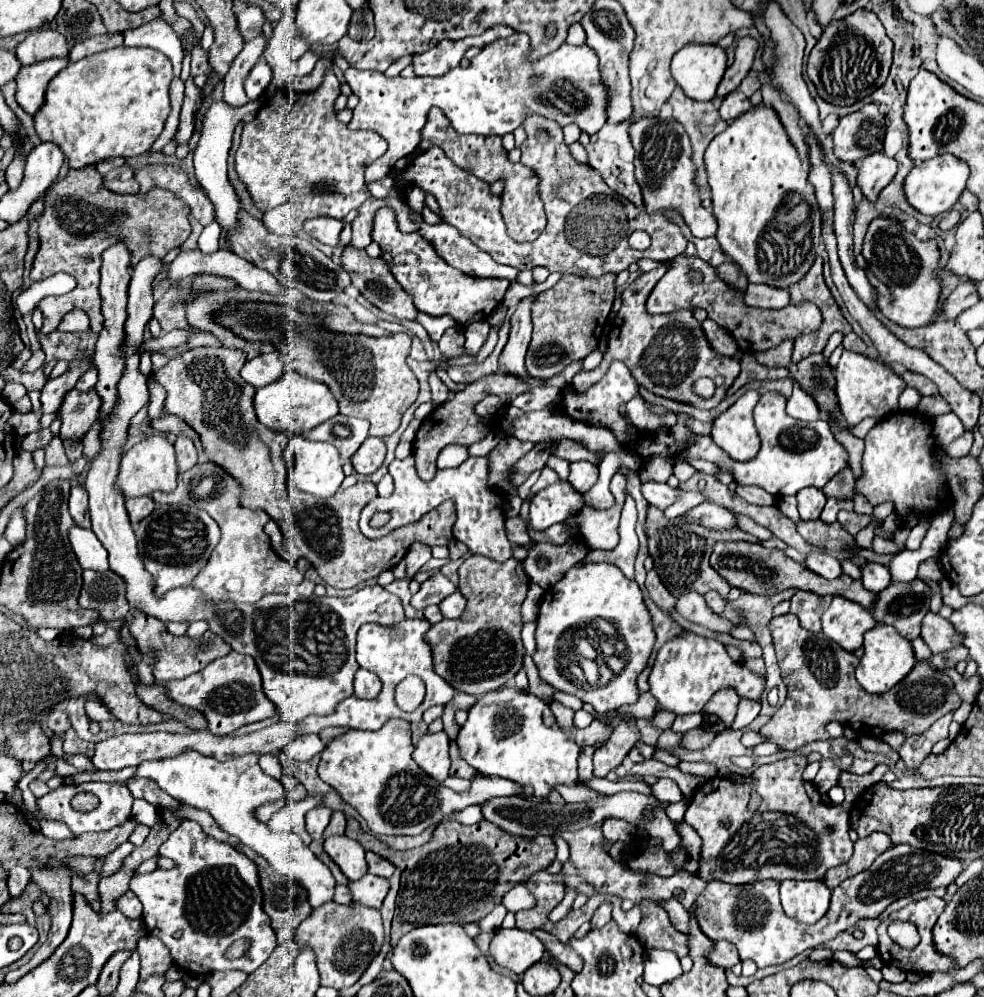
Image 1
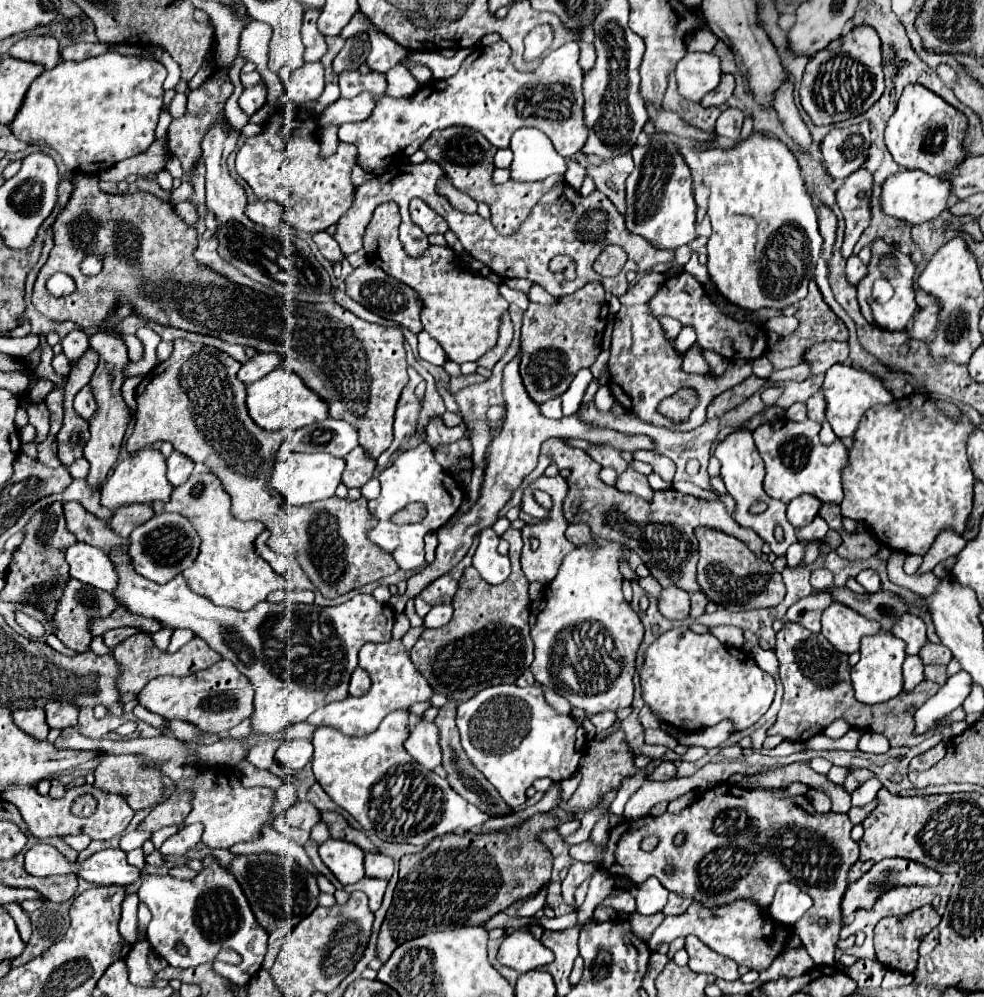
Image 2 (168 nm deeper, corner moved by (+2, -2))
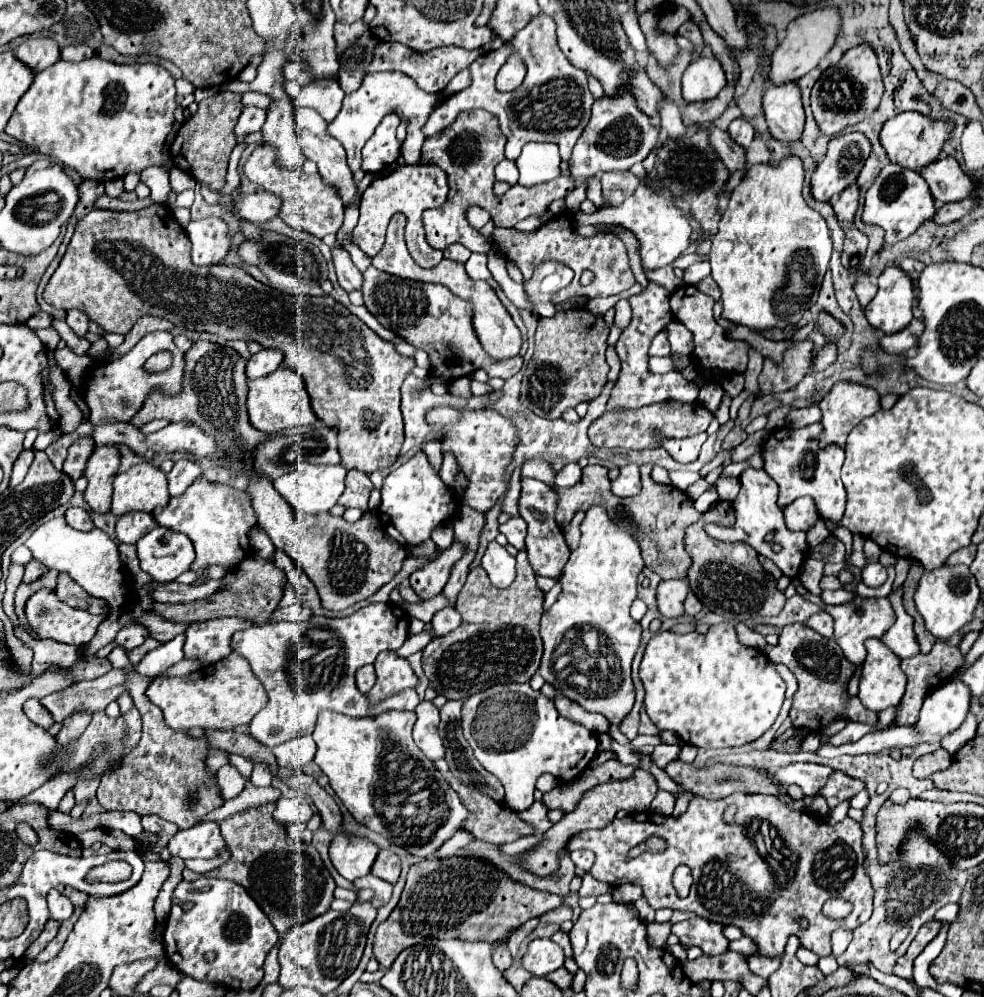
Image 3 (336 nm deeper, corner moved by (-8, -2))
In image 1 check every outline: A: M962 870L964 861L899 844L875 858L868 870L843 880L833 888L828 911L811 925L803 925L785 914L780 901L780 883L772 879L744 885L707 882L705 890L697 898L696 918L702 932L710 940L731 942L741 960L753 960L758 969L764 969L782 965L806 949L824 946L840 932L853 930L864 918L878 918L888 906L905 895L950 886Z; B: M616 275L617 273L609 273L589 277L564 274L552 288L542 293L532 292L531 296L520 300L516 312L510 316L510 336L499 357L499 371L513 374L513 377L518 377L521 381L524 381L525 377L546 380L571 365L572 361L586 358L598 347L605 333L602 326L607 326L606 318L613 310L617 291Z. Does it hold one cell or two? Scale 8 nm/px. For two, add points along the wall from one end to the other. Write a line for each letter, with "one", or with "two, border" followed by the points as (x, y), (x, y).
A: one
B: two, border (538, 293), (532, 305), (532, 330), (524, 357), (524, 366), (529, 376)

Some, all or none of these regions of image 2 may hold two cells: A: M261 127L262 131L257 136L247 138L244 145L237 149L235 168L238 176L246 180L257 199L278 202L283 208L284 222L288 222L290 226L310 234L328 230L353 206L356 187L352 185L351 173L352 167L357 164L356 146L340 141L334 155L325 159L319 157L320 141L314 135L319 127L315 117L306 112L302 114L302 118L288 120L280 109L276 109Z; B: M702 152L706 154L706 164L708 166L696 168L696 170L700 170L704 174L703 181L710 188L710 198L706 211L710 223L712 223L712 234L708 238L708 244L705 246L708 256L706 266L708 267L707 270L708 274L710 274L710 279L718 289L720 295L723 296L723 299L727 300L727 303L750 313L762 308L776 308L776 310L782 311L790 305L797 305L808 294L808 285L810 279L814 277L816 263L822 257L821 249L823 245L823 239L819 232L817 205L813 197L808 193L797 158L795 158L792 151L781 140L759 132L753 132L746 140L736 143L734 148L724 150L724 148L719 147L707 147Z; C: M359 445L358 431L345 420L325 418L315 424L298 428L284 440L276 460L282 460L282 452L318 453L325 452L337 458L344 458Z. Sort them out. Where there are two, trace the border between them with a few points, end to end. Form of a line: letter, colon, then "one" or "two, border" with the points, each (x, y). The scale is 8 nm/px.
A: one
B: one
C: one

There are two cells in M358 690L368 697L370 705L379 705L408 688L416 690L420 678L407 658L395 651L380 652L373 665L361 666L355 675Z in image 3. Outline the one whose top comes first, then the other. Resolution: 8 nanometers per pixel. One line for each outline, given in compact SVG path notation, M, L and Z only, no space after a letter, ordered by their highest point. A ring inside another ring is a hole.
M395 651L380 652L373 666L377 679L370 693L367 694L370 705L379 705L394 694L408 688L416 690L420 685L420 678L407 658L396 654Z
M373 665L361 666L361 668L356 671L356 686L364 695L370 693L374 684L376 684L376 679L377 677Z

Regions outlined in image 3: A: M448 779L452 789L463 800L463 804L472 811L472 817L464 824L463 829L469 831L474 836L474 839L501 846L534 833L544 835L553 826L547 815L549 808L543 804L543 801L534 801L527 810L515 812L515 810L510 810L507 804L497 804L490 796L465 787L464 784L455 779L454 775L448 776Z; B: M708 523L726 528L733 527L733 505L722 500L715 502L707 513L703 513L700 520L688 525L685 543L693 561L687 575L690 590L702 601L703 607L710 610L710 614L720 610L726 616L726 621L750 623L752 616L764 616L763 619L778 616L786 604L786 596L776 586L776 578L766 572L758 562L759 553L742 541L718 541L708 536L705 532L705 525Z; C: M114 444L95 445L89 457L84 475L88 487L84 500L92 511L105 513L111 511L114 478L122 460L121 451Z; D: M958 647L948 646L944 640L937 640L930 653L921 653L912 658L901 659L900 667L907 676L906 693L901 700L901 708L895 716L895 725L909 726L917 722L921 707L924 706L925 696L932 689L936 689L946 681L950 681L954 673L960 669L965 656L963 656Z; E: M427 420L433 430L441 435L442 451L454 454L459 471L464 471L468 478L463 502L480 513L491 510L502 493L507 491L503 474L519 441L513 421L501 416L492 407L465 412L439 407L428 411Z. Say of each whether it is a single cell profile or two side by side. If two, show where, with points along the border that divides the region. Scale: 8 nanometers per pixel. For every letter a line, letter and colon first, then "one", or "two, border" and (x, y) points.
A: two, border (514, 813), (529, 823), (535, 832)
B: one
C: one
D: one
E: one

